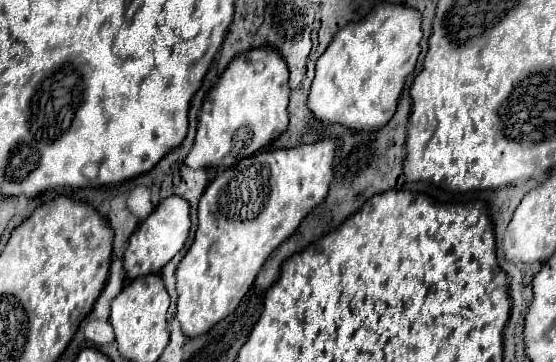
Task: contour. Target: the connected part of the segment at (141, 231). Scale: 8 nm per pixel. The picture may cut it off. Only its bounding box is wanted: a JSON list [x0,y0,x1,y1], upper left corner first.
[125,196,191,280]

